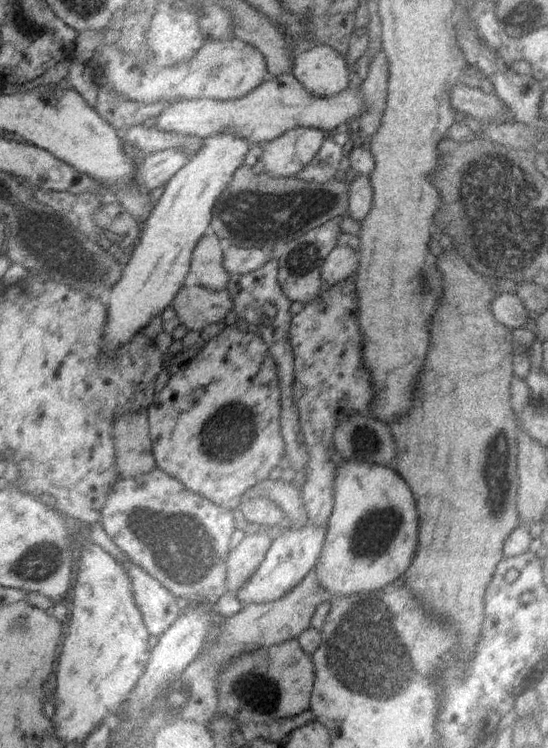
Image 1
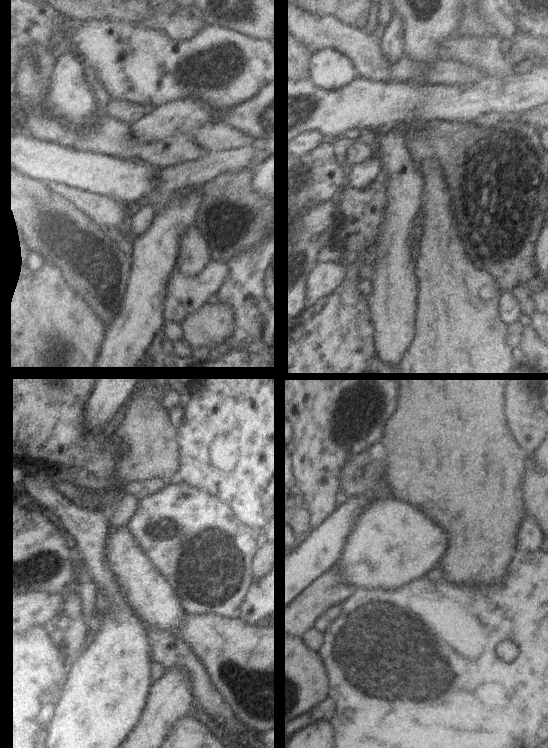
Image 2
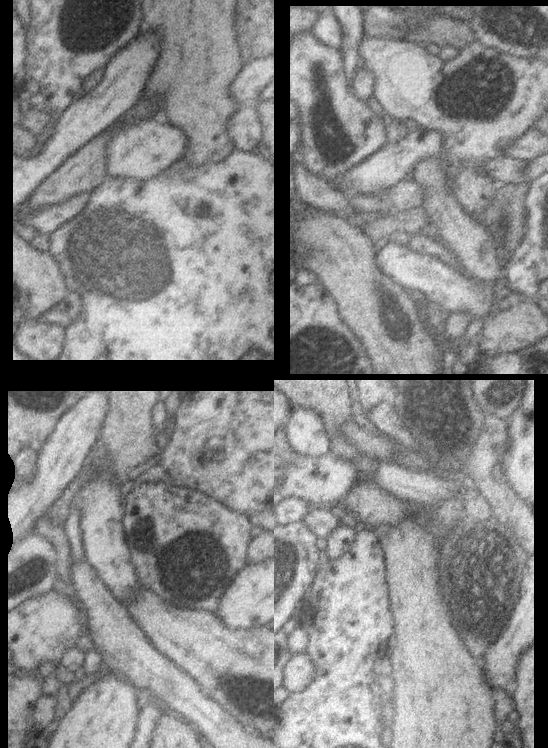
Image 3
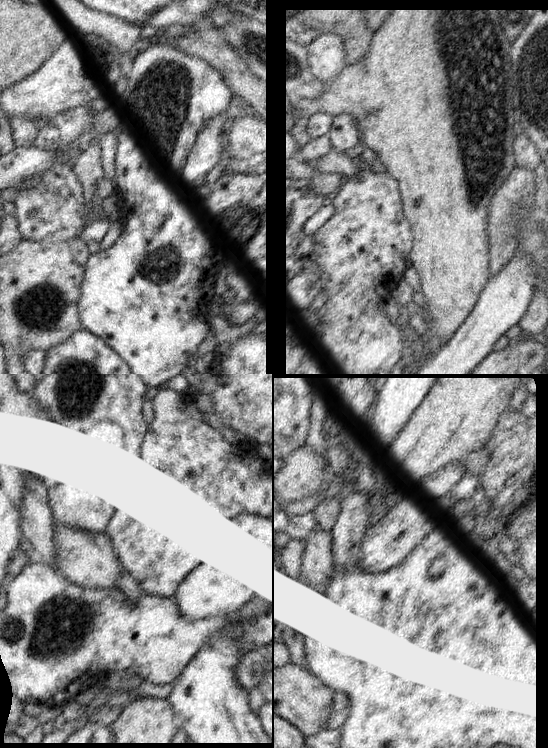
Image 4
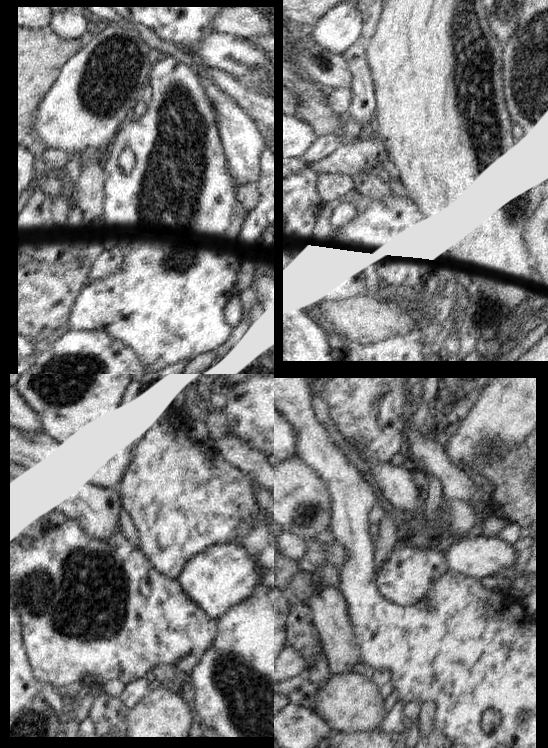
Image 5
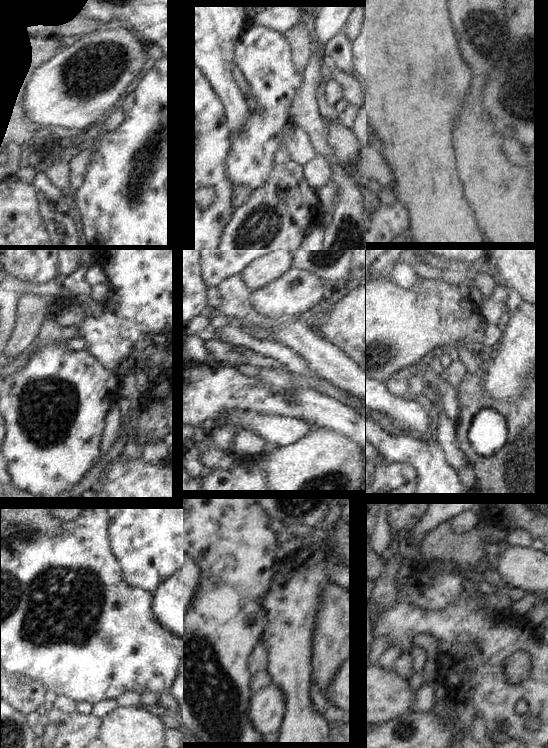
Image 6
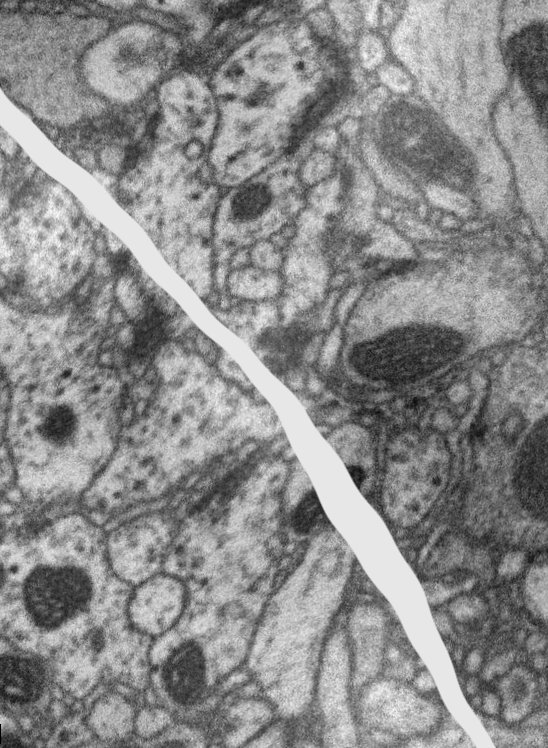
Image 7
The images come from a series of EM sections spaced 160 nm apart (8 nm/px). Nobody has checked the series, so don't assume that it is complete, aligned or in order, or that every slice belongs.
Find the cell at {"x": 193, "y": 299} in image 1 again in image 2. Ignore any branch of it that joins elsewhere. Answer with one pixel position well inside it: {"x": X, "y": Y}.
{"x": 207, "y": 328}

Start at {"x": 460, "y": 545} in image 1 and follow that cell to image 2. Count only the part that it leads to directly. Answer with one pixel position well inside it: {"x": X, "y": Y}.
{"x": 454, "y": 454}

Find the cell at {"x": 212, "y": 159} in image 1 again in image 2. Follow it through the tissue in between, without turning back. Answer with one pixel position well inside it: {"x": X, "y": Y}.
{"x": 153, "y": 256}

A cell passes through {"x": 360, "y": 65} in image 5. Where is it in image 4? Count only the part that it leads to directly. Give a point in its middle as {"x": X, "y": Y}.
{"x": 344, "y": 136}

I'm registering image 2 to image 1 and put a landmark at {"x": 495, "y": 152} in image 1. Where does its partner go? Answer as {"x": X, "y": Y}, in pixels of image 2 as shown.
{"x": 506, "y": 134}

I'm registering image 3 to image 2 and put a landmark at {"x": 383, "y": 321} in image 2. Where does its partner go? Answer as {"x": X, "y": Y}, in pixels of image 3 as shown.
{"x": 366, "y": 708}

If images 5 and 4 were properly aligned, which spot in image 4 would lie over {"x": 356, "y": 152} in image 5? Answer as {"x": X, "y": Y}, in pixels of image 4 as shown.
{"x": 344, "y": 157}

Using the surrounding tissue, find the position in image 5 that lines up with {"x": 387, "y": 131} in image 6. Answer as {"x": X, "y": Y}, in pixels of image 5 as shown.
{"x": 421, "y": 138}

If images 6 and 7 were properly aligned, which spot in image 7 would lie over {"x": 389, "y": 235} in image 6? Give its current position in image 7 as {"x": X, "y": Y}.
{"x": 422, "y": 241}

